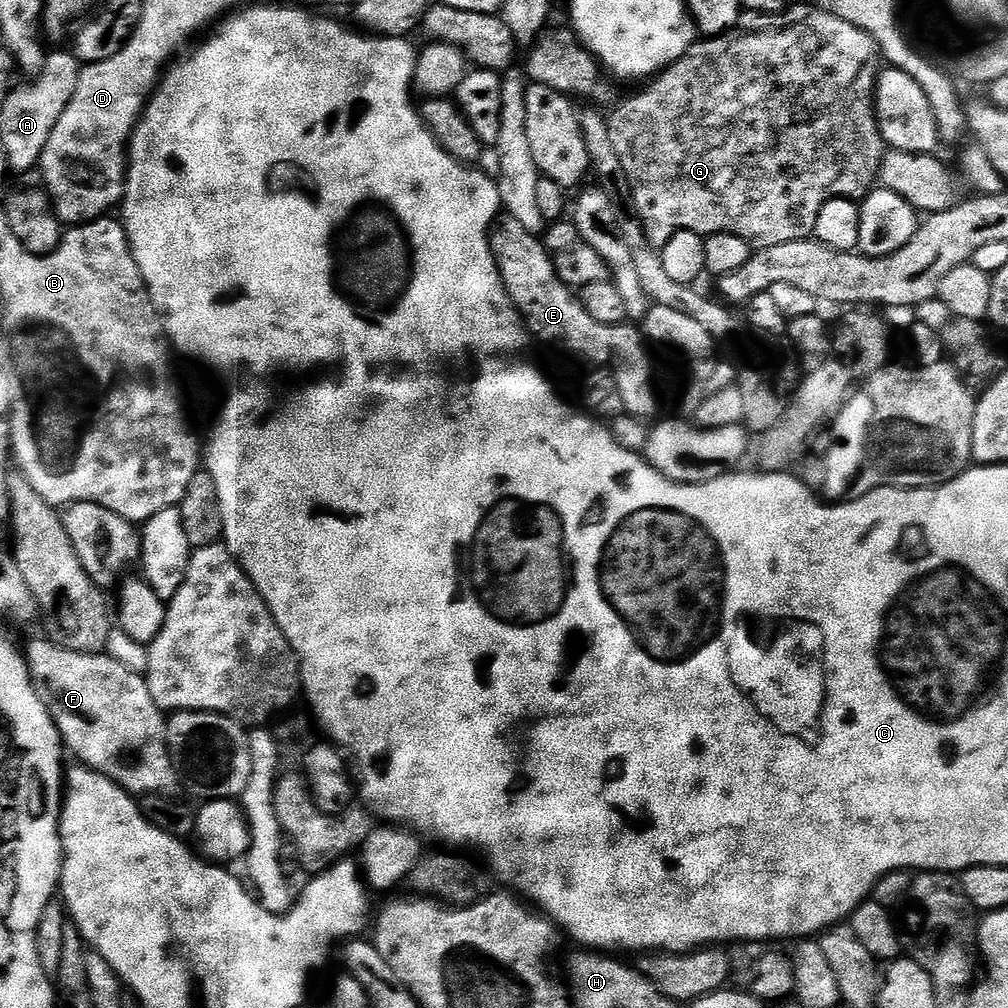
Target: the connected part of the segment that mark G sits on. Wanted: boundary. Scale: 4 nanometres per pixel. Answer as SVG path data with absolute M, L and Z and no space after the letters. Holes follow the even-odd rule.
M800 4L797 8L792 6L775 14L748 12L741 15L738 23L728 32L723 32L720 36L709 36L693 44L689 52L682 54L682 58L678 58L678 62L674 62L659 73L647 85L649 88L645 92L622 101L613 110L612 116L607 117L610 142L614 142L614 150L618 150L618 158L622 161L622 170L626 170L626 178L630 182L632 191L632 208L640 215L640 224L644 227L644 235L647 236L649 245L662 246L670 242L670 238L674 238L674 234L679 232L693 232L705 238L719 232L729 232L757 249L782 246L782 242L807 240L815 233L818 214L822 206L826 206L826 202L839 199L860 202L877 187L882 158L886 151L872 101L874 81L882 68L880 46L869 32L863 32L858 26L838 18L835 12L827 7L824 8L811 8L808 4ZM826 70L830 72L836 70L836 74L842 74L842 76L836 76L838 84L840 84L840 78L842 80L852 78L852 82L848 84L848 88L844 88L844 96L848 98L846 104L832 106L826 122L816 122L816 90L810 90L810 88L822 86L822 74L826 74Z

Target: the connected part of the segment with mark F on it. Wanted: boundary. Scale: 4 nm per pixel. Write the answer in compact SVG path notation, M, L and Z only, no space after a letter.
M47 638L41 640L32 640L26 647L26 659L28 662L28 673L32 679L32 686L38 698L42 700L46 706L46 710L54 718L56 729L60 731L60 738L64 742L64 747L69 753L72 752L77 756L79 763L83 767L91 768L93 772L101 772L106 778L110 778L116 785L124 789L125 792L136 798L146 796L167 796L169 798L177 795L181 791L180 775L174 770L172 759L168 753L168 726L166 723L165 713L154 702L154 698L150 698L150 690L148 689L148 681L141 673L132 672L126 666L116 661L110 655L95 652L94 654L82 654L81 652L71 652L62 646L52 643Z

